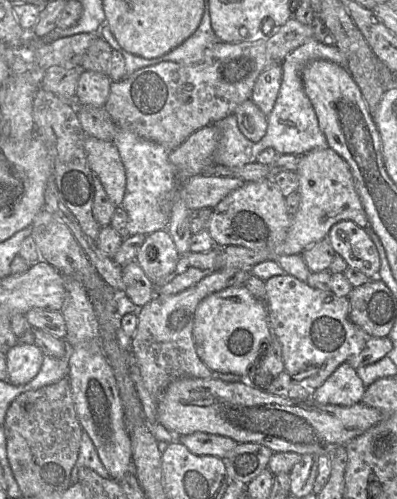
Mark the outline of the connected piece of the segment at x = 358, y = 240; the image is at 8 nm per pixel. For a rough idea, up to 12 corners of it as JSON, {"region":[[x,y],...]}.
{"region":[[351,220],[331,227],[327,239],[348,266],[376,277],[376,245]]}

